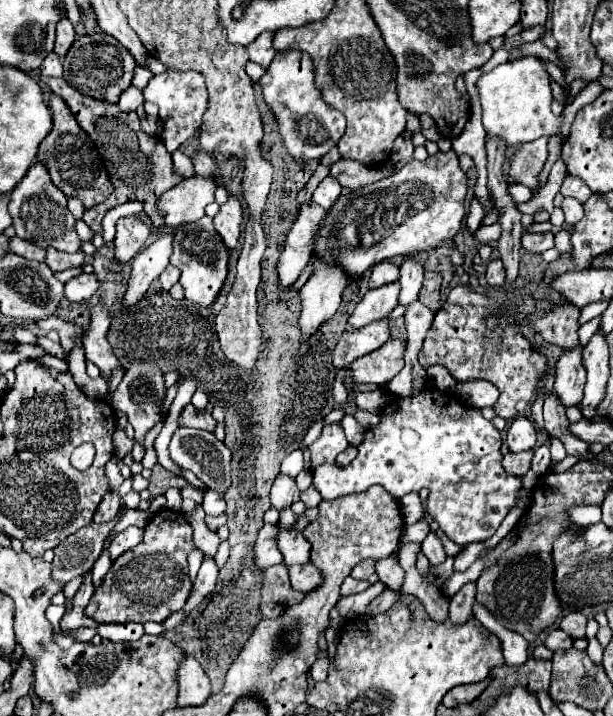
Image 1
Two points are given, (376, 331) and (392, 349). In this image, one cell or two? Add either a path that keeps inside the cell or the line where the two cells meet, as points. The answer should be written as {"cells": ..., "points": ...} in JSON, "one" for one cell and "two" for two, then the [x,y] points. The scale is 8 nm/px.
{"cells":"two","points":[[348,370],[355,360],[362,358],[365,354],[374,352],[377,348],[383,346],[387,340],[390,340],[390,338]]}

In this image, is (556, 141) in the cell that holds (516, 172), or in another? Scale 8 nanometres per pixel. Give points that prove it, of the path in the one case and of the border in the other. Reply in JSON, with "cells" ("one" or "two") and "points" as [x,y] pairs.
{"cells":"two","points":[[541,186],[539,176],[541,175],[541,172],[543,171],[545,164],[547,163],[547,158],[549,155],[548,137]]}

